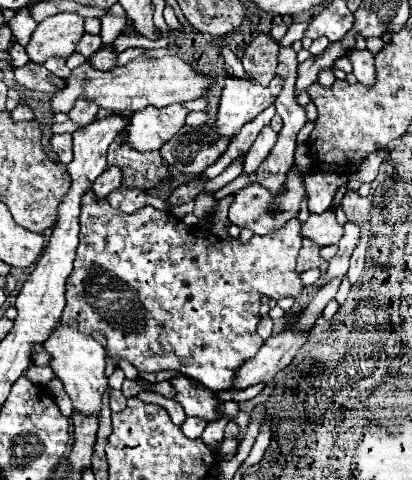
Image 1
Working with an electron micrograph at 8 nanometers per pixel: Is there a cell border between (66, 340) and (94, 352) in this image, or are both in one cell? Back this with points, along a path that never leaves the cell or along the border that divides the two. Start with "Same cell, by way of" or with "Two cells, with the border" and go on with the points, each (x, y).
Same cell, by way of (82, 343)

